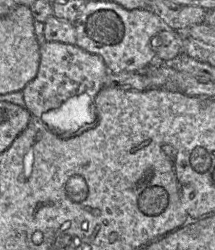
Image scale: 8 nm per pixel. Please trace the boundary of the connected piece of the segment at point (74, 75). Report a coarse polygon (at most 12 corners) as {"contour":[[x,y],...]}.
{"contour":[[76,44],[40,45],[36,77],[23,89],[31,116],[73,96],[94,100],[109,70]]}

